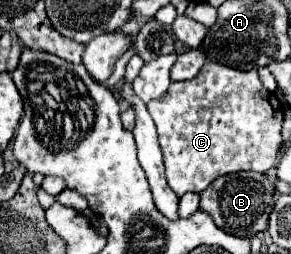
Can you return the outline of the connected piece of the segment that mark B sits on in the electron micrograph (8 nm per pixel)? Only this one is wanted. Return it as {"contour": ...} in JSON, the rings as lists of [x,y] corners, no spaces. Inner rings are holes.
{"contour":[[[236,172],[230,176],[222,176],[218,180],[214,180],[214,184],[210,184],[210,188],[206,188],[206,192],[200,192],[200,210],[208,212],[212,216],[212,220],[216,222],[218,228],[222,228],[224,232],[232,234],[232,236],[240,236],[240,238],[248,238],[254,234],[260,234],[266,224],[268,224],[268,216],[274,208],[274,186],[270,186],[270,182],[266,180],[264,174],[258,172]]]}

